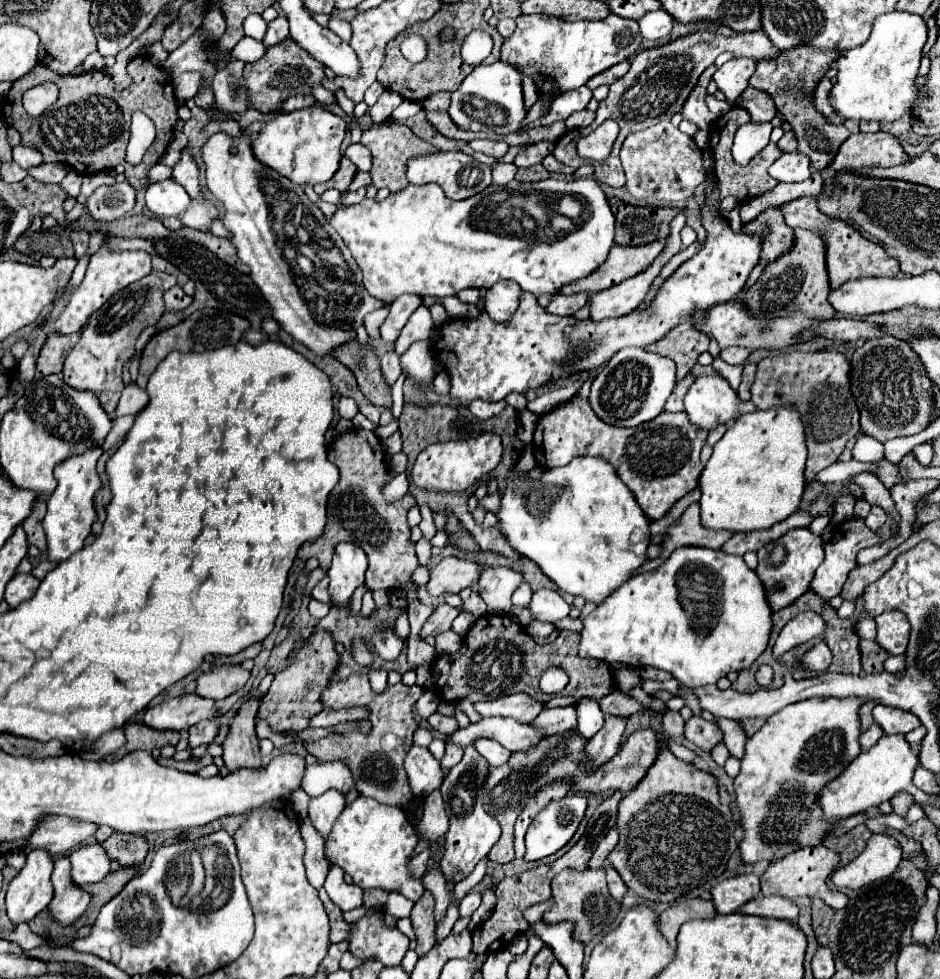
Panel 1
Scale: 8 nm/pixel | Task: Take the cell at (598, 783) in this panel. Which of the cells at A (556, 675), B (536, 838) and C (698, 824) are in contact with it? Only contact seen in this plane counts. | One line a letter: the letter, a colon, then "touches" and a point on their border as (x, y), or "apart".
A: apart
B: touches (579, 792)
C: touches (647, 770)

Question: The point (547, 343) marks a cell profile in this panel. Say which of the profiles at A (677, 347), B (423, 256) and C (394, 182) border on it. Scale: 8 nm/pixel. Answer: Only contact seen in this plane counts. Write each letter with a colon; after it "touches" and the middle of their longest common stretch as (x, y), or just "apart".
A: touches (667, 332)
B: touches (529, 292)
C: apart

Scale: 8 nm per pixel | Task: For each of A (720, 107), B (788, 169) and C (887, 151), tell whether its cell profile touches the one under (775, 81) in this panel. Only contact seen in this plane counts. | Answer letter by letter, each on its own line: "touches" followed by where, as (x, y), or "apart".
A: apart
B: touches (808, 156)
C: touches (837, 151)

